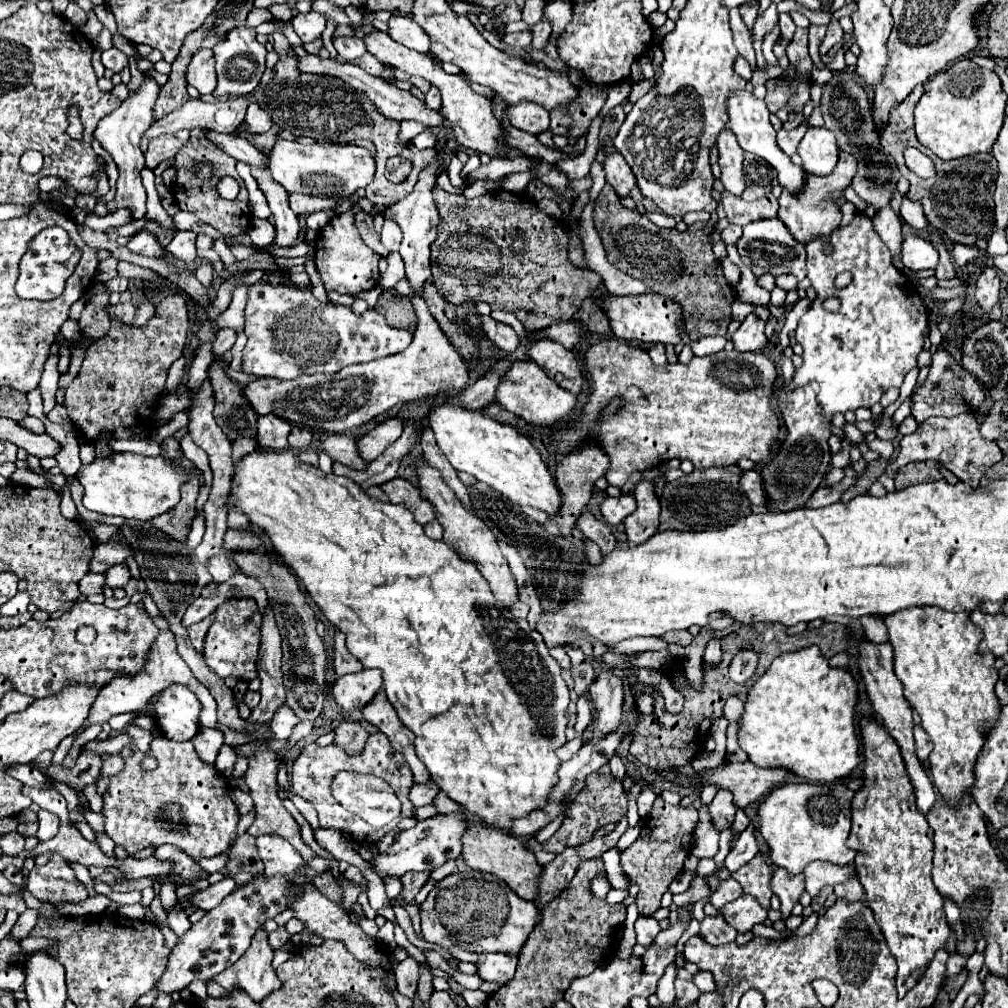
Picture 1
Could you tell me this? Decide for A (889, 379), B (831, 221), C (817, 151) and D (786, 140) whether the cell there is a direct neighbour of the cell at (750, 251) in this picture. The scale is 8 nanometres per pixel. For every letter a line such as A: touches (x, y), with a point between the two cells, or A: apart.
A: touches (805, 260)
B: touches (794, 238)
C: apart
D: apart

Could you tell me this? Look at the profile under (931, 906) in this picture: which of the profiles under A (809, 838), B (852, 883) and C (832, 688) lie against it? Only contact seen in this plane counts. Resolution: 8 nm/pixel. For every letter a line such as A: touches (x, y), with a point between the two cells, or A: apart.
A: touches (848, 834)
B: touches (861, 885)
C: touches (860, 749)

